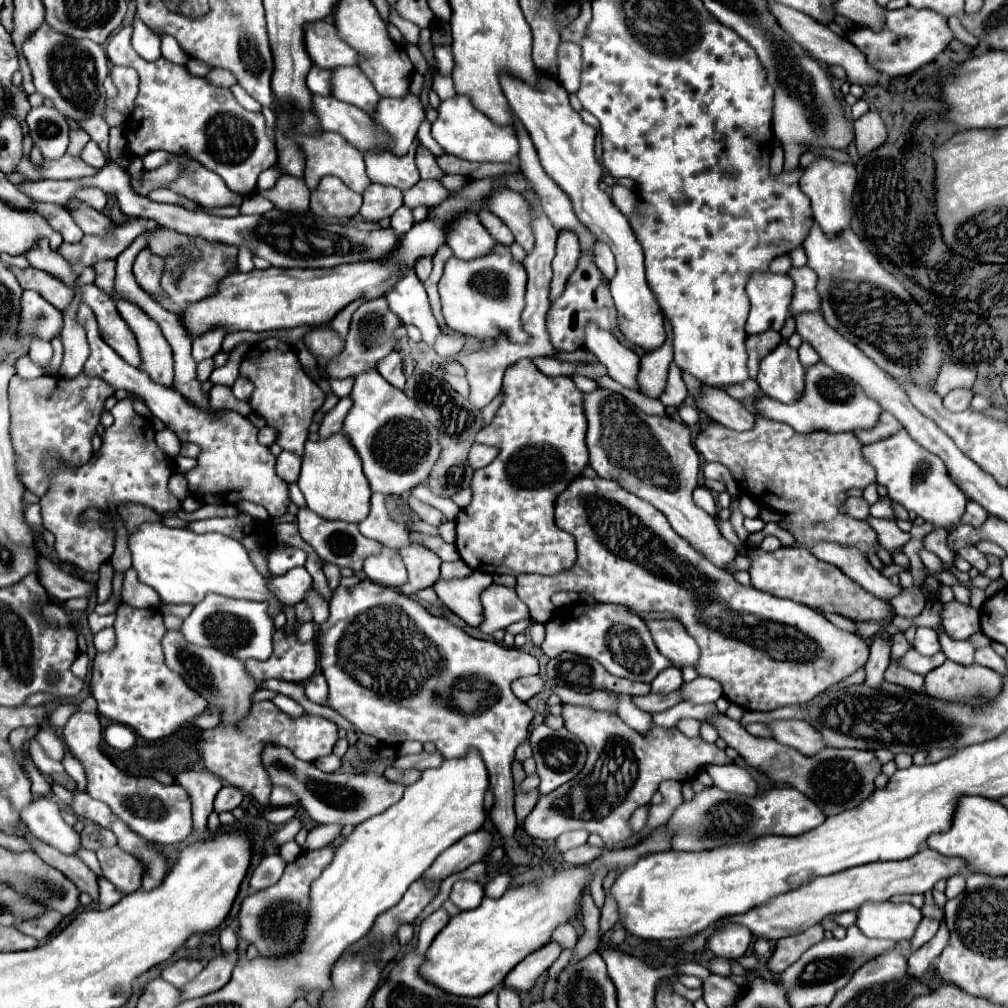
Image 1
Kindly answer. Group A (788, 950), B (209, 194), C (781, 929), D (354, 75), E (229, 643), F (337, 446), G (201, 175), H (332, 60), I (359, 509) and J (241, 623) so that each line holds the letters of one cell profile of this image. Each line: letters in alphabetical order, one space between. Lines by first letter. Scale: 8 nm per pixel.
A
B G
C
D
E J
F I
H

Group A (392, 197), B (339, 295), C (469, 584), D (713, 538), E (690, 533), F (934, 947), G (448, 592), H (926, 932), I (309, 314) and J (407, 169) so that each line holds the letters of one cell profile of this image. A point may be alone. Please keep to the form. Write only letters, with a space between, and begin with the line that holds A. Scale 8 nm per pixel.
A
B I
C G
D E
F
H
J

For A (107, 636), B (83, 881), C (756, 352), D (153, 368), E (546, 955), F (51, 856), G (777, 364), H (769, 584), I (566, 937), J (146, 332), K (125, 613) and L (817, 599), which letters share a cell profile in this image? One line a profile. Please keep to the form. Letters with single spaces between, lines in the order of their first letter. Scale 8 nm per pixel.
A
B F
C
D J
E
G
H L
I
K

